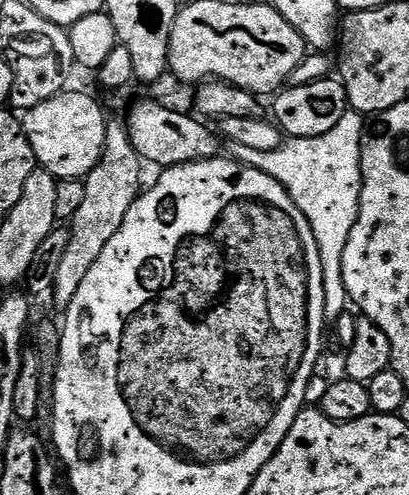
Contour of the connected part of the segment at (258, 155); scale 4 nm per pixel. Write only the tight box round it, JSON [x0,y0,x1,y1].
[231,112,366,324]

